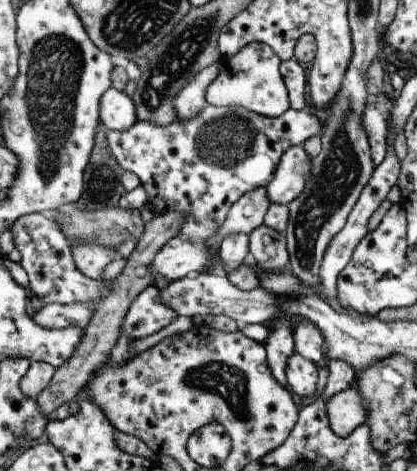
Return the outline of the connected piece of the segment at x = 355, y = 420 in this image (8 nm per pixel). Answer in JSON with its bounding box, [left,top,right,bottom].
[326,385,366,438]

